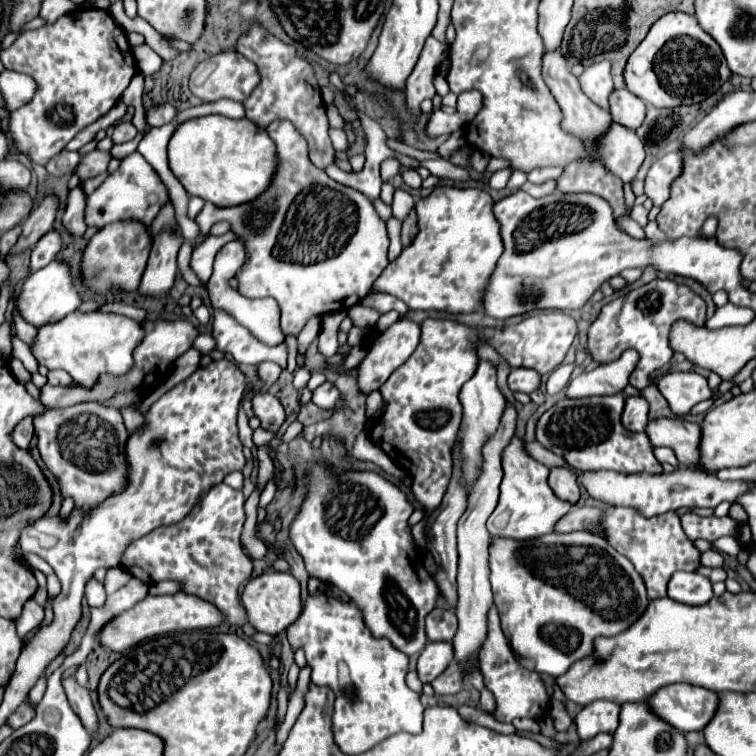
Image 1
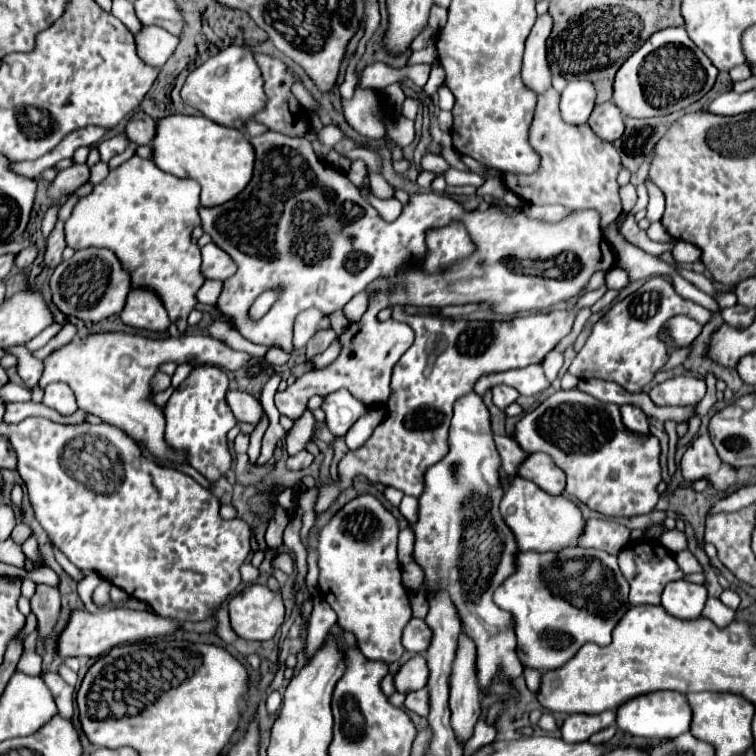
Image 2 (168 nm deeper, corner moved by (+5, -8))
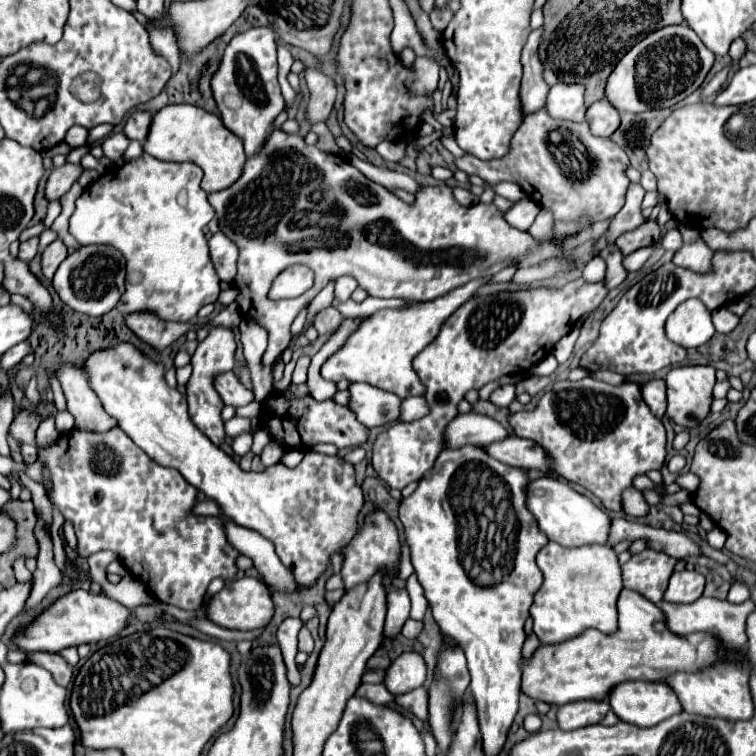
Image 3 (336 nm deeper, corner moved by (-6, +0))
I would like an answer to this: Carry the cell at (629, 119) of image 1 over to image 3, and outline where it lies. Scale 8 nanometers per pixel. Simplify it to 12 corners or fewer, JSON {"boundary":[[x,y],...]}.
{"boundary":[[607,99],[587,109],[595,135],[611,137],[619,129],[619,111]]}

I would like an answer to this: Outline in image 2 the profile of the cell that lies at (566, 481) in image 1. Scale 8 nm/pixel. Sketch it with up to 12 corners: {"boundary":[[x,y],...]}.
{"boundary":[[542,451],[530,453],[516,475],[560,495],[564,473]]}

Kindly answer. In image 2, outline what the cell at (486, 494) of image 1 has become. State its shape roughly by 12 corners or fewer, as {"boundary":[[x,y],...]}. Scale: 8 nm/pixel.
{"boundary":[[462,633],[450,677],[460,743],[480,717],[474,643]]}

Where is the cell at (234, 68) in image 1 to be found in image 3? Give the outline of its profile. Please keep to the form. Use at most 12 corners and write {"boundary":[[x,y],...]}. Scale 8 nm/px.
{"boundary":[[271,27],[239,33],[211,77],[251,157],[285,109]]}

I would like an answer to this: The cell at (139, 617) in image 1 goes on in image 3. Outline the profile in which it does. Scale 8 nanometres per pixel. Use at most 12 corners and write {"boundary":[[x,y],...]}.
{"boundary":[[77,589],[17,637],[33,651],[115,637],[131,611]]}

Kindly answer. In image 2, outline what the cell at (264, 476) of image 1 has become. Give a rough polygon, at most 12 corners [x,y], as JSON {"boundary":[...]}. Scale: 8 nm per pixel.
{"boundary":[[228,389],[226,403],[238,421],[256,425],[262,405],[250,393]]}

